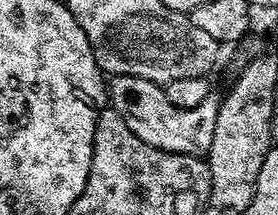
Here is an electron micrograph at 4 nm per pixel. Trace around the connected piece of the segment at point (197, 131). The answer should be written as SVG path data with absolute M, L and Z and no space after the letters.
M113 75L106 87L110 96L111 110L117 111L130 125L130 133L154 149L162 149L179 155L207 156L210 141L214 141L214 125L218 122L220 99L215 94L207 95L193 107L179 107L166 97L161 84L138 76Z

